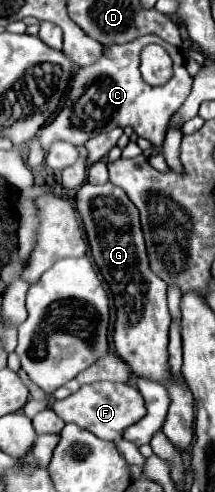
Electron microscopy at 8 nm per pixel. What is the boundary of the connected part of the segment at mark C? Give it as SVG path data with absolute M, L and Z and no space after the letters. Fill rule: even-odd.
M142 35L124 45L104 47L96 63L78 67L72 73L70 93L62 111L54 117L52 123L44 125L38 133L42 147L48 149L50 143L56 139L68 141L72 145L84 145L92 135L100 135L104 131L110 131L112 127L126 127L126 125L130 125L138 137L148 139L152 145L162 143L170 117L176 113L176 109L182 107L182 103L186 101L192 89L192 77L188 75L184 63L186 63L184 53L170 43L164 43L158 35ZM148 43L162 45L174 61L174 75L166 85L150 87L140 77L138 55L140 55L140 49Z

